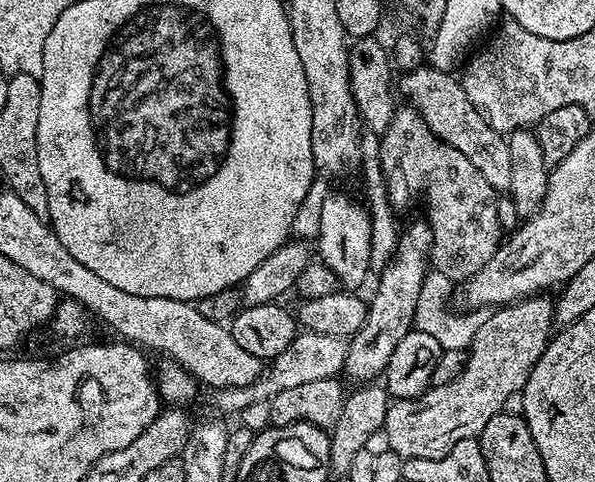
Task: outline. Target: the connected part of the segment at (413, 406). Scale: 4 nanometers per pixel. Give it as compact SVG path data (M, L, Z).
M468 344L463 369L447 385L430 386L414 399L393 399L387 407L387 449L398 460L443 457L455 441L476 439L491 417L502 414L505 402L524 388L521 379L493 379L493 347Z

